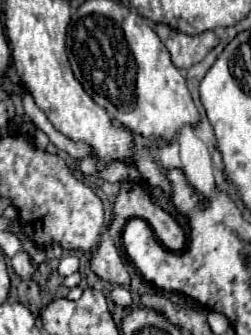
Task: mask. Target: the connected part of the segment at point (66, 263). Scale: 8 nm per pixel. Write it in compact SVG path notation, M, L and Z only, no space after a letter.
M65 254L61 258L61 264L59 264L59 274L69 276L69 274L73 274L77 270L79 270L79 258L75 254Z

